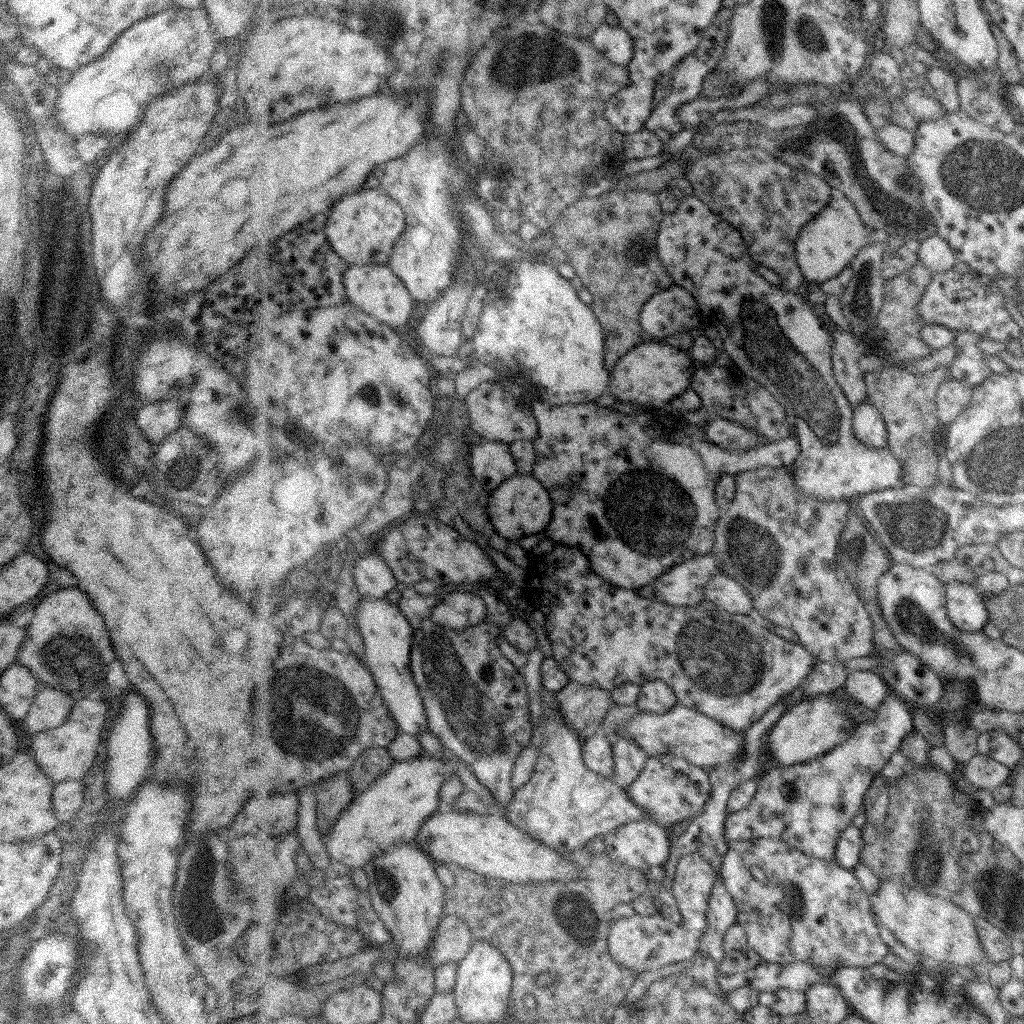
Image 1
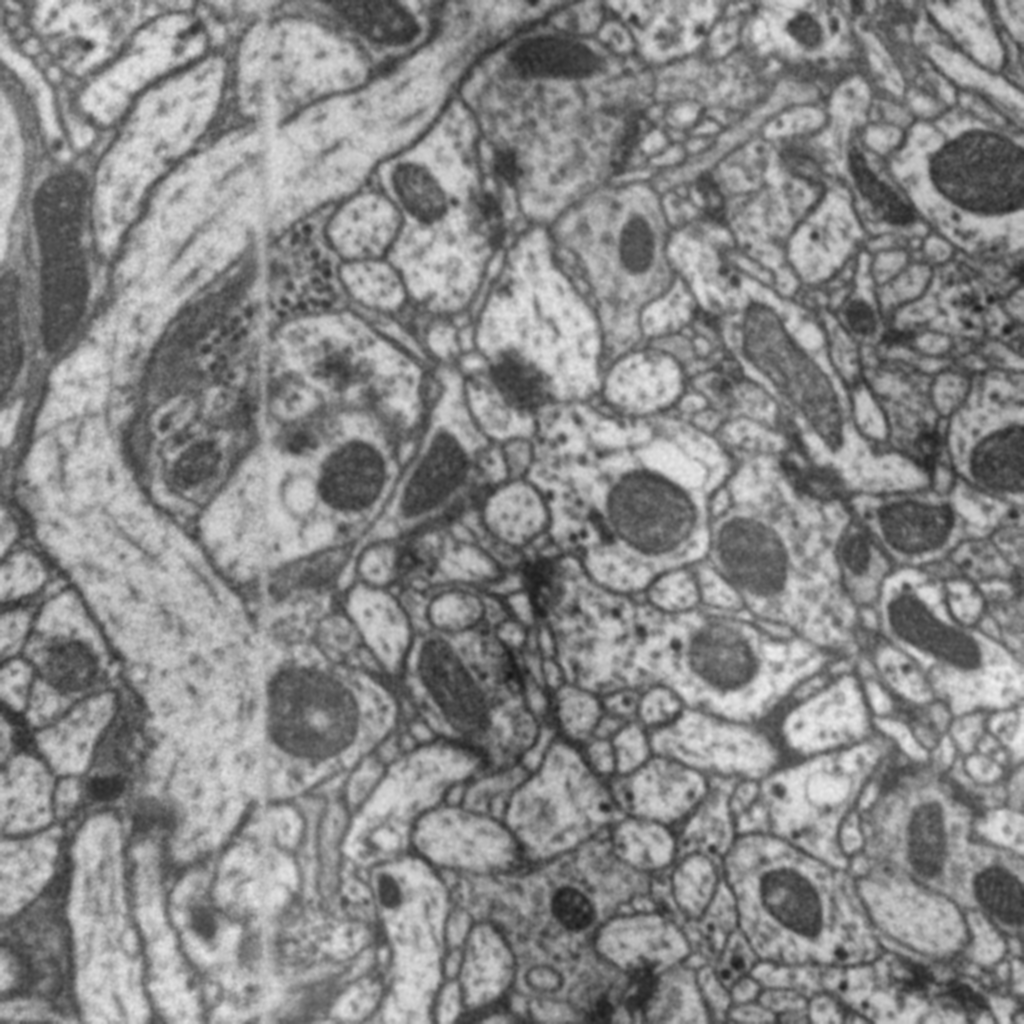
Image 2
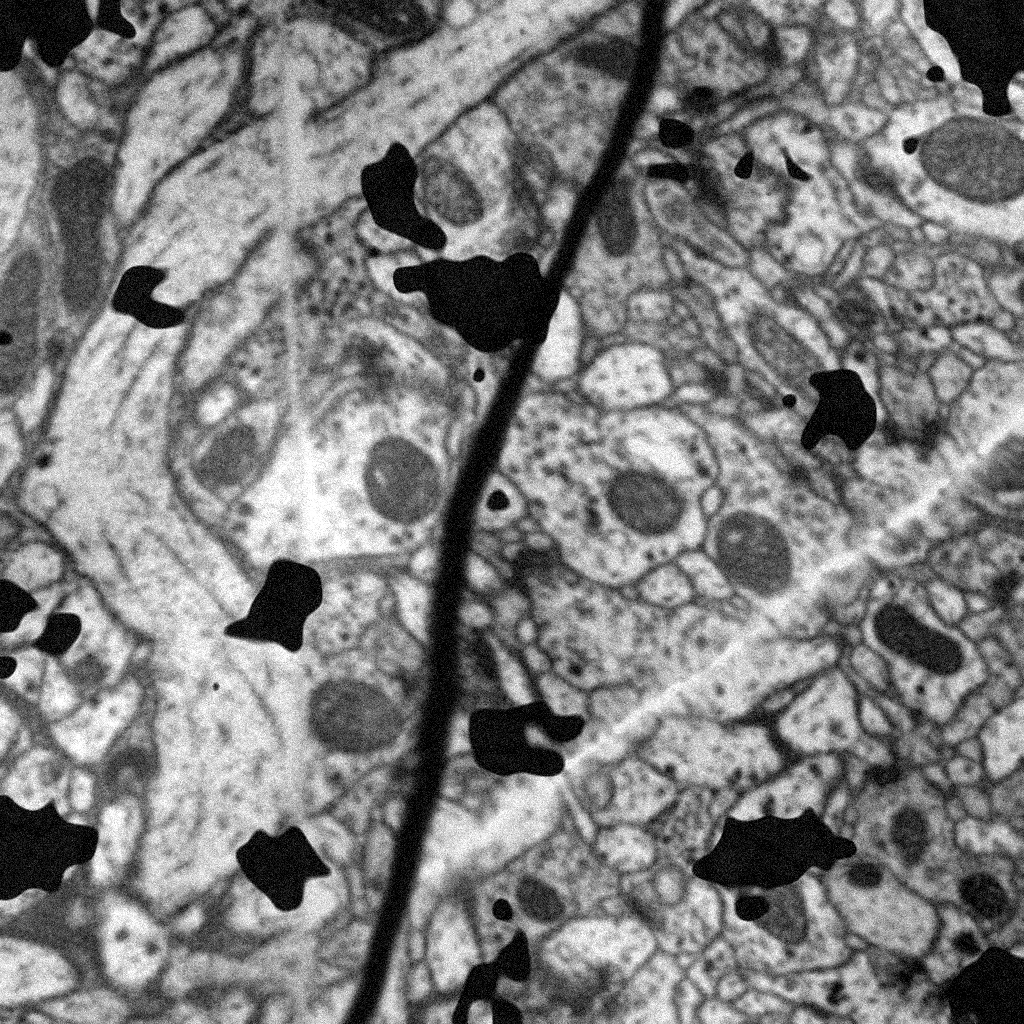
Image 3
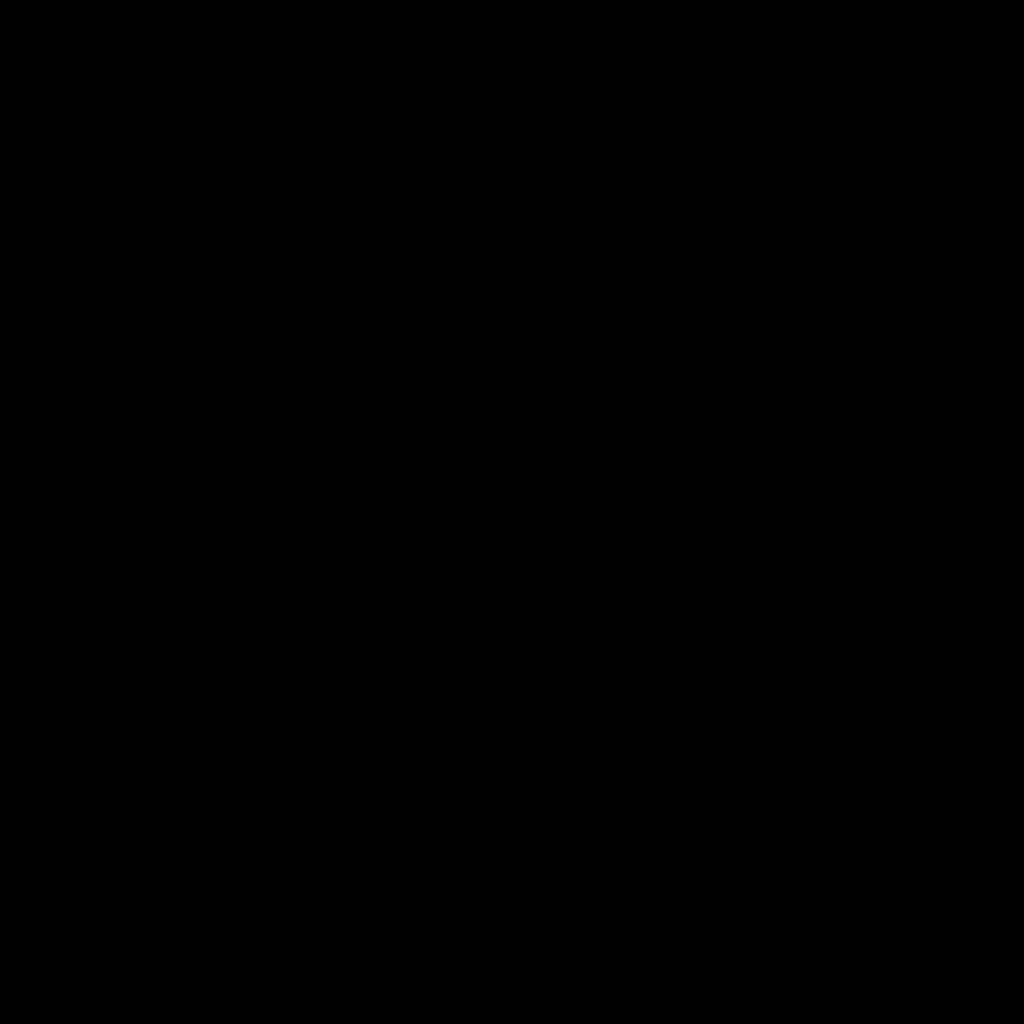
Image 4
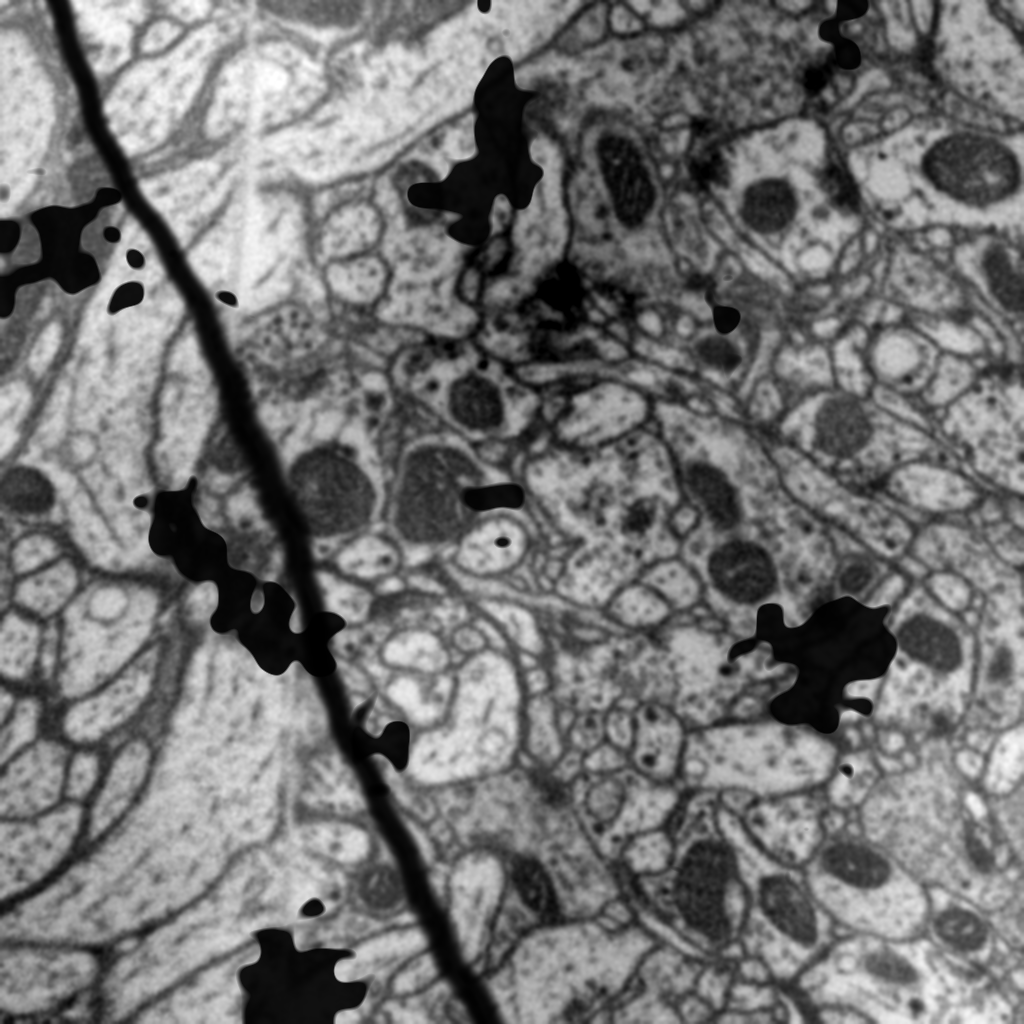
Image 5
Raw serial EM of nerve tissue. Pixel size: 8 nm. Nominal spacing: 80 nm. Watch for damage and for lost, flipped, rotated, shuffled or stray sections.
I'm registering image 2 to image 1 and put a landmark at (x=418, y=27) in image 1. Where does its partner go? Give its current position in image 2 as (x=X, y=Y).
(x=418, y=27)

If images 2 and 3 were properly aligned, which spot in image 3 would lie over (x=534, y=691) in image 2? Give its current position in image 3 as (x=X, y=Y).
(x=514, y=676)

